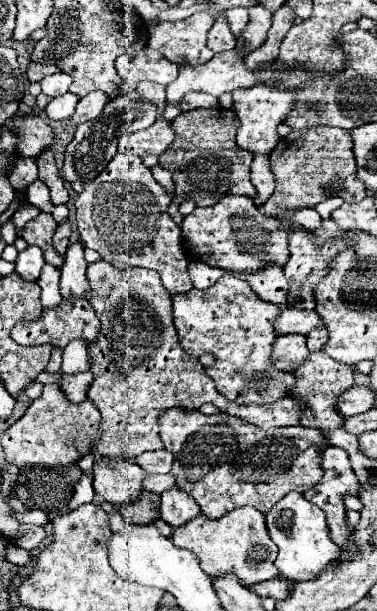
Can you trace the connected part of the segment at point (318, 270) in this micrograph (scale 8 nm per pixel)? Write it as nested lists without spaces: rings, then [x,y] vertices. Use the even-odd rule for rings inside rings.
[[[293,231],[289,235],[289,251],[291,257],[283,267],[283,275],[289,281],[289,293],[287,293],[287,303],[289,307],[295,309],[307,309],[313,311],[315,303],[313,303],[313,283],[317,283],[317,279],[323,279],[327,275],[327,261],[331,259],[331,255],[337,255],[337,251],[349,247],[349,241],[343,239],[335,239],[333,243],[323,243],[321,247],[315,247],[311,241],[311,233],[307,231]]]

